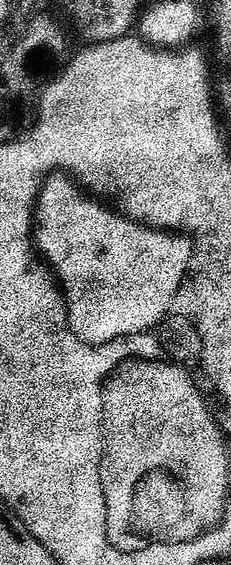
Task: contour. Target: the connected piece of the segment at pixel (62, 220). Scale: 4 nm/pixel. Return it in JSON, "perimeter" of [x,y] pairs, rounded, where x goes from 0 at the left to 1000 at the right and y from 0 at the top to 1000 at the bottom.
{"perimeter":[[[221,313],[186,322],[147,368],[139,421],[160,450],[190,460],[264,513],[268,527],[286,533],[290,573],[316,586],[325,602],[359,616],[385,607],[459,607],[459,600],[494,600],[494,593],[563,593],[563,586],[615,586],[615,579],[649,579],[649,572],[667,572],[667,565],[684,565],[684,558],[719,550],[719,536],[736,536],[736,522],[753,522],[753,508],[771,508],[771,494],[788,494],[788,480],[805,480],[805,451],[823,451],[823,437],[805,437],[805,427],[779,427],[727,412],[649,416],[649,409],[597,409],[597,402],[563,402],[563,395],[528,395],[528,388],[459,381],[442,366],[407,366],[407,359],[385,359],[359,333],[303,313]]]}

